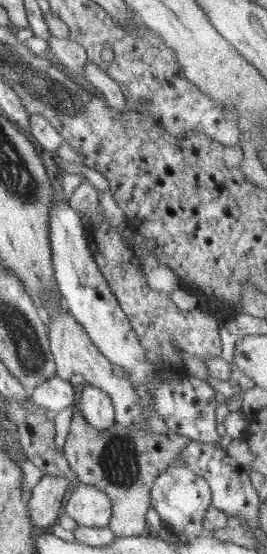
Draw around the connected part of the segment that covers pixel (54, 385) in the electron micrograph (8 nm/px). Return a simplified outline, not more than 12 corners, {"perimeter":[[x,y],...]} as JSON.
{"perimeter":[[57,375],[32,391],[51,413],[78,400],[78,389]]}

